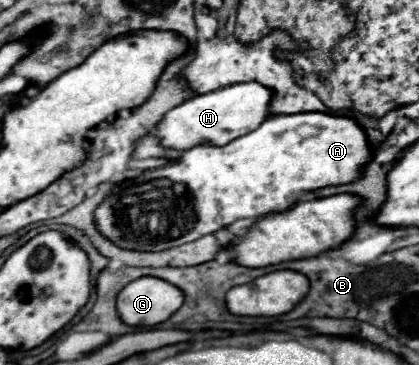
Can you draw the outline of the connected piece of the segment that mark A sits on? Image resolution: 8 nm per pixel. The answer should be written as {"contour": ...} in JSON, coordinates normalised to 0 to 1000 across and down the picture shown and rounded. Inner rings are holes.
{"contour":[[[778,307],[730,312],[659,312],[640,318],[606,362],[554,384],[539,400],[468,400],[444,411],[430,433],[377,466],[339,471],[325,488],[277,504],[267,537],[229,575],[229,619],[239,636],[286,679],[377,690],[415,679],[525,625],[549,619],[573,597],[625,597],[659,581],[692,575],[716,537],[773,510],[840,504],[869,482],[869,460],[893,422],[864,345],[831,318]]]}

